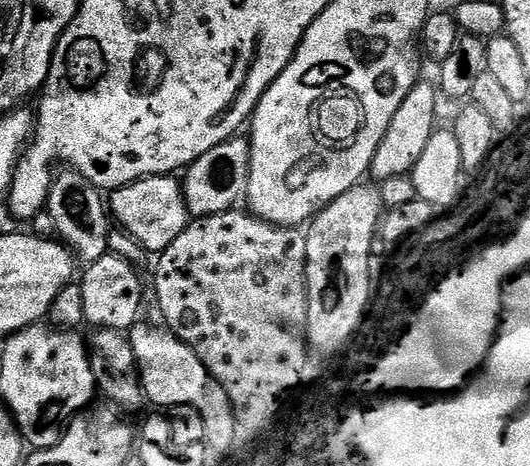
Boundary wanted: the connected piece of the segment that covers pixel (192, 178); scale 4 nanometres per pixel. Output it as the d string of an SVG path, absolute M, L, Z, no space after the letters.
M234 136L228 138L226 142L219 143L215 148L211 148L211 152L207 152L203 156L199 156L199 160L195 160L184 171L183 189L185 191L185 203L193 218L206 218L207 216L215 216L222 214L228 210L234 209L238 205L237 202L246 197L245 189L249 183L249 140L245 136Z

